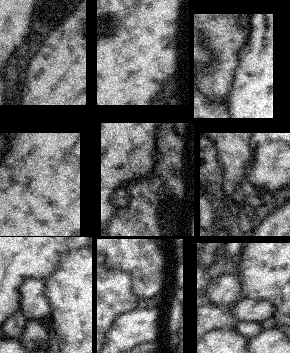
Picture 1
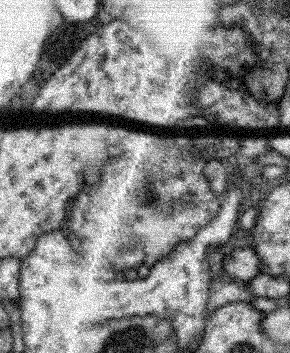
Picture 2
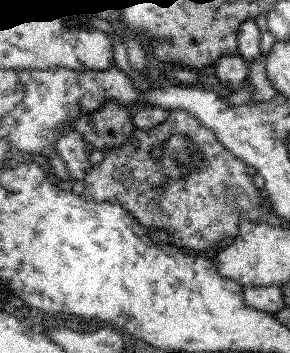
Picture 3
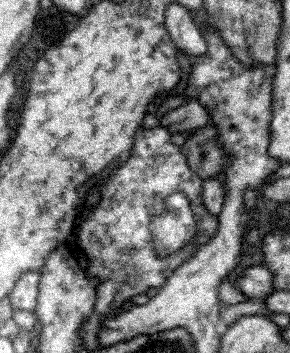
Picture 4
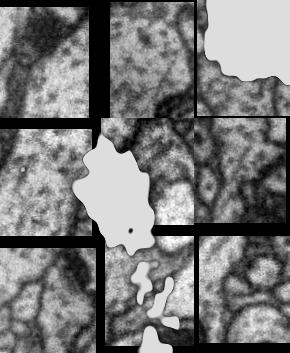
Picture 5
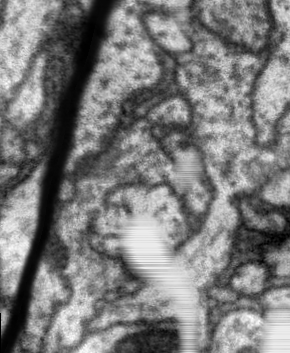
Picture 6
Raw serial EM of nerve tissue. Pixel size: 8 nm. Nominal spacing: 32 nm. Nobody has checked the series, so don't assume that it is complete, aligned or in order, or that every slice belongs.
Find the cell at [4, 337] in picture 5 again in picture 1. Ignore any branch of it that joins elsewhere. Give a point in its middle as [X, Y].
[37, 335]

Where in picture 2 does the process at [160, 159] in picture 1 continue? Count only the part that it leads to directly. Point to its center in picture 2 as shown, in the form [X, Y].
[135, 199]

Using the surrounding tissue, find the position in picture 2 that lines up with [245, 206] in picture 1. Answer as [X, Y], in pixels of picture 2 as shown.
[256, 175]

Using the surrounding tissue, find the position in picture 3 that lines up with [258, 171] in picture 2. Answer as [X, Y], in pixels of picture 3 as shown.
[137, 77]

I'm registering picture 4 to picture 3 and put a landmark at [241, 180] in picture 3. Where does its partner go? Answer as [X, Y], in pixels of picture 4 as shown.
[143, 282]

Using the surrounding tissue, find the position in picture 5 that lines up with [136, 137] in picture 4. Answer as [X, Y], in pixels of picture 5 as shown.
[140, 126]

